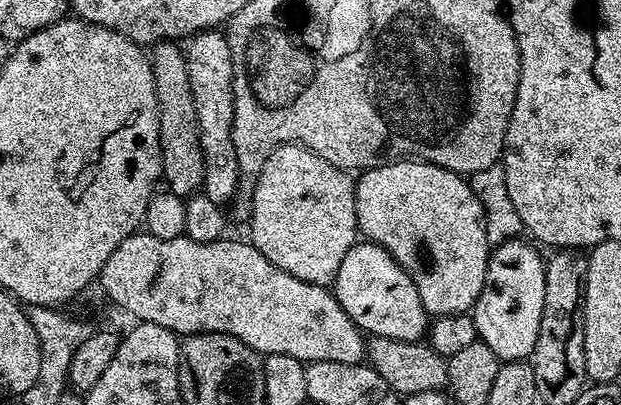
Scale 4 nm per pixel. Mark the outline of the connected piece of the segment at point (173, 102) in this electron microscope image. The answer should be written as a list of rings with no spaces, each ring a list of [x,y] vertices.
[[[161,40],[151,49],[150,59],[154,74],[154,94],[158,98],[162,180],[167,191],[173,192],[175,196],[195,196],[204,186],[204,155],[200,145],[198,110],[194,106],[194,89],[190,87],[188,58],[179,43]]]

